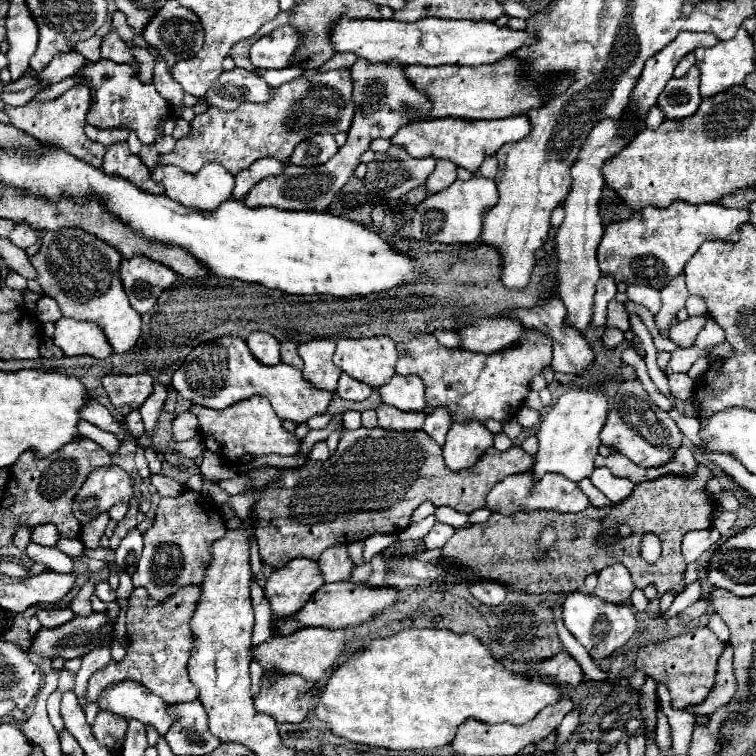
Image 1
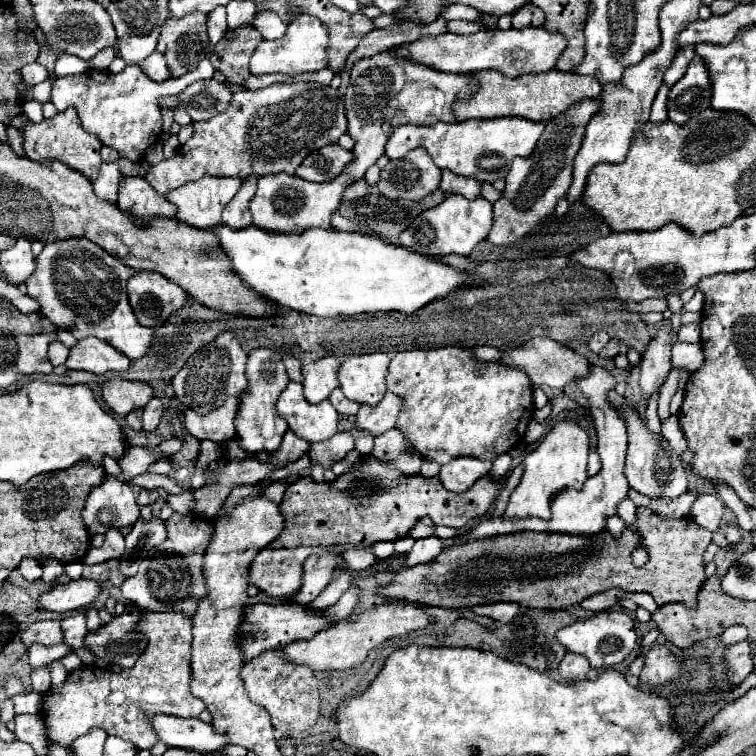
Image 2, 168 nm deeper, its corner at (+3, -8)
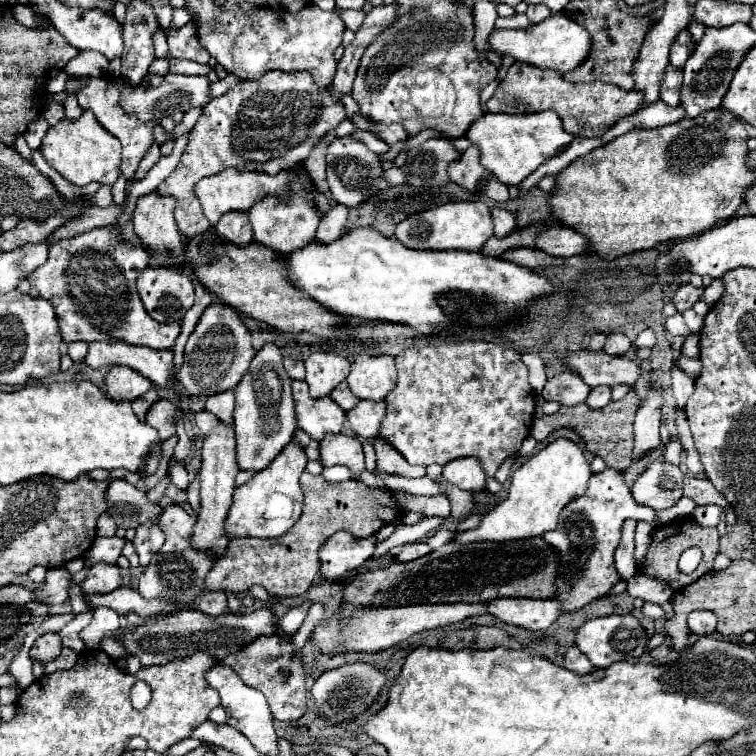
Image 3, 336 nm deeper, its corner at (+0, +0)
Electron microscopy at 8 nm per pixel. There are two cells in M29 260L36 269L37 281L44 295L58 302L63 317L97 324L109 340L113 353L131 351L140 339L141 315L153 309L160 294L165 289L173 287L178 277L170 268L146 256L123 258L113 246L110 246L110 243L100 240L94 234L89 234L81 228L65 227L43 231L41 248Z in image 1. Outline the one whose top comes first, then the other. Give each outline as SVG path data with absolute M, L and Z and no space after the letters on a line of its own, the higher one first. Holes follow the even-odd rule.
M72 227L43 231L41 248L29 259L36 269L37 281L40 283L44 295L52 297L58 302L63 317L97 324L109 340L113 353L131 351L141 335L141 315L130 305L128 295L123 290L118 275L119 263L122 259L123 257L113 246L110 246L110 243L100 240L94 234L89 234L81 228Z
M146 256L123 258L119 263L118 275L130 305L140 315L151 311L160 294L173 287L178 277L170 268Z

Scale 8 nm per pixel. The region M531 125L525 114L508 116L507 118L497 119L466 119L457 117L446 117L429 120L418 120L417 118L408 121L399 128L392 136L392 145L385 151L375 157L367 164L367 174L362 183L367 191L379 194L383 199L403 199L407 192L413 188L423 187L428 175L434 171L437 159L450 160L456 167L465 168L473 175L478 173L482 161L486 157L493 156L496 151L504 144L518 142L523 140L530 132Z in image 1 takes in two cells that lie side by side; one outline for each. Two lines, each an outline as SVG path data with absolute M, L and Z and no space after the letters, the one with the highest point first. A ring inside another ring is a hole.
M525 114L508 116L497 119L466 119L446 117L429 120L408 121L392 136L391 144L397 144L417 159L434 157L435 159L450 160L456 167L465 168L473 175L478 173L482 161L493 156L504 144L523 140L530 132L531 125Z
M392 144L385 153L377 155L367 164L367 174L362 183L367 191L379 194L383 199L403 199L413 188L423 187L428 175L434 171L436 162L434 157L414 158L401 146Z

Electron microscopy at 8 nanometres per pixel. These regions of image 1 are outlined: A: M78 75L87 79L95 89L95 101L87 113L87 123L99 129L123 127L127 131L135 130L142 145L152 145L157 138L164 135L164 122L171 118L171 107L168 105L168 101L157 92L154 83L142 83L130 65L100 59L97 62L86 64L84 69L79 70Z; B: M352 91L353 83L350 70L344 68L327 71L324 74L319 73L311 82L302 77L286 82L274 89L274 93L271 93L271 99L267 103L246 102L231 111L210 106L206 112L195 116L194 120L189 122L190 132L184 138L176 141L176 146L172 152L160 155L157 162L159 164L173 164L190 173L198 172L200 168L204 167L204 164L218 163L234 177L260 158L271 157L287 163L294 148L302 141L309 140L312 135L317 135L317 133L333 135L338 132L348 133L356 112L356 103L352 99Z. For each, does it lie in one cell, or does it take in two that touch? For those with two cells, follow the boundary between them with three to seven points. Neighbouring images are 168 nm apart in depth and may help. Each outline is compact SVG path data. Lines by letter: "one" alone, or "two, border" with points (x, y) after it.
A: one
B: one

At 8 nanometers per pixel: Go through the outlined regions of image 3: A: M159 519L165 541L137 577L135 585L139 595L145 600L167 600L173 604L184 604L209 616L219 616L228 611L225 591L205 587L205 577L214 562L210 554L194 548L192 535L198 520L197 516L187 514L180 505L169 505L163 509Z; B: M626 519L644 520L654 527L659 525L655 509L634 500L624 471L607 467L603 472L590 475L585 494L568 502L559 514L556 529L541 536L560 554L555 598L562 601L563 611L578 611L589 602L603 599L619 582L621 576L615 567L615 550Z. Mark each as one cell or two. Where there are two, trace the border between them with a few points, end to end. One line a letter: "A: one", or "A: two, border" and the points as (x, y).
A: one
B: one

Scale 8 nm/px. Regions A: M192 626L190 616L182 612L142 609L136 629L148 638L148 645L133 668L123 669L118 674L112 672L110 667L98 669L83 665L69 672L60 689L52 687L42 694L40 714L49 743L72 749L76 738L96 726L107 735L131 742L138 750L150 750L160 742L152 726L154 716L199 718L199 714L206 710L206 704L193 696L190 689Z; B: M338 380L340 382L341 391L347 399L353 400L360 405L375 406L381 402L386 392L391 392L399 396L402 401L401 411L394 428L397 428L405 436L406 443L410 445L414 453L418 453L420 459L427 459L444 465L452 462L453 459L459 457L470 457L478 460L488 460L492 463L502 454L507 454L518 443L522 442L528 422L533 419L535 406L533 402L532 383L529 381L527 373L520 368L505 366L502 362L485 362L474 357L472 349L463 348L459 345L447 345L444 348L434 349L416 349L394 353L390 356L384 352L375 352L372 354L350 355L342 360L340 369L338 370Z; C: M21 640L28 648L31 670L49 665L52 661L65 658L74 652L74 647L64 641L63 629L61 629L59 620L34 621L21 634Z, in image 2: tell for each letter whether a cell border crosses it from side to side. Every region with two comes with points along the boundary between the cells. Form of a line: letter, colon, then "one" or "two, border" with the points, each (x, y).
A: one
B: two, border (391, 356), (385, 377), (386, 391)
C: two, border (63, 641), (53, 645), (32, 644), (29, 649)

